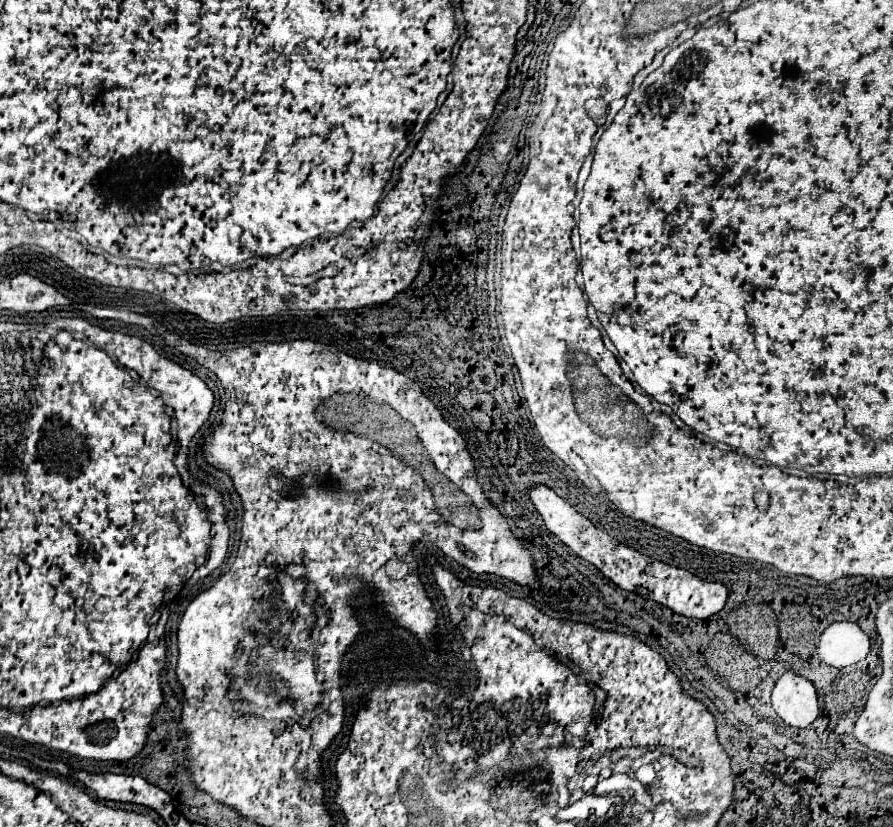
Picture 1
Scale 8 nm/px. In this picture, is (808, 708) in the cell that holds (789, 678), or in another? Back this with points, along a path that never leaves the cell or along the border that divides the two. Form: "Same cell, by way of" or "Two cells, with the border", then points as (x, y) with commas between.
Same cell, by way of (803, 708)

